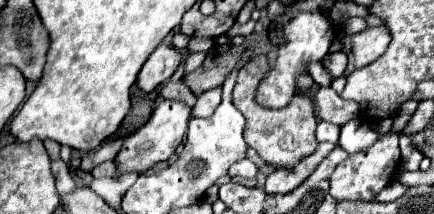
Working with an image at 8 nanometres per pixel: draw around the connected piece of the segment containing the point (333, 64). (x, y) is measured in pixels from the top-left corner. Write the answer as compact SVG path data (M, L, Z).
M343 52L327 54L321 64L323 64L323 68L329 72L331 78L339 78L339 76L345 72L345 68L347 68L347 56L345 56Z

